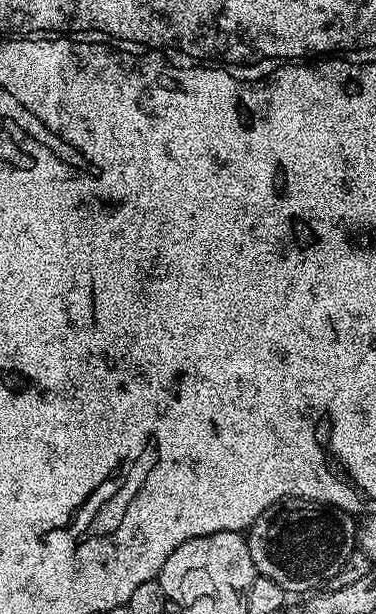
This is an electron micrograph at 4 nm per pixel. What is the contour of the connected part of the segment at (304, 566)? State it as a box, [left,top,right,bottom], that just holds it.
[246,500,358,595]

